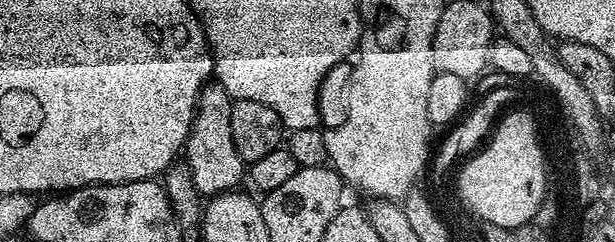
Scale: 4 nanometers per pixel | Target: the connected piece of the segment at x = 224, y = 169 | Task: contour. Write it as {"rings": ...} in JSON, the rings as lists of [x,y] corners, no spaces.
{"rings":[[[209,82],[201,90],[191,123],[191,133],[185,149],[185,163],[193,174],[200,197],[219,196],[222,192],[233,192],[245,180],[245,165],[237,146],[233,144],[232,98],[217,82]]]}

